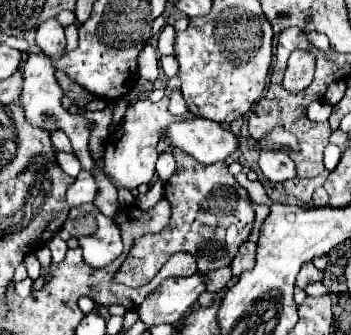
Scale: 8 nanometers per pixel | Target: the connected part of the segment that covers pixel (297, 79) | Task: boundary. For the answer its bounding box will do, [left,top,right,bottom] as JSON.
[284,51,314,93]

